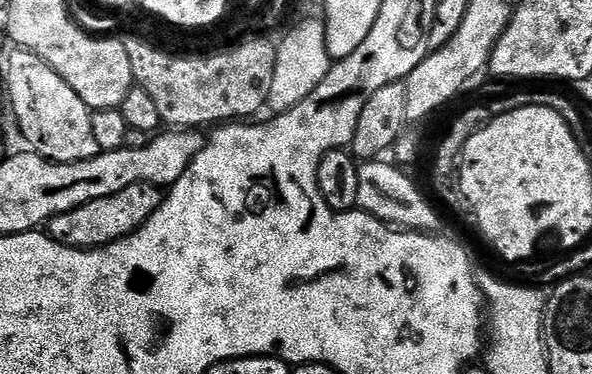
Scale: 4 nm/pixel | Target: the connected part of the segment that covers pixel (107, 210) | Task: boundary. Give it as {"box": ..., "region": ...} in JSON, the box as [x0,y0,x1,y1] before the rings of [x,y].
{"box":[45,185,164,249],"region":[[[134,185],[125,187],[125,191],[117,191],[117,195],[105,195],[105,199],[93,199],[93,203],[85,203],[73,211],[65,211],[53,219],[49,219],[45,226],[48,237],[52,237],[57,243],[68,245],[70,249],[100,249],[102,245],[109,245],[114,241],[120,241],[131,233],[136,233],[153,213],[159,209],[164,194],[158,185]]]}

